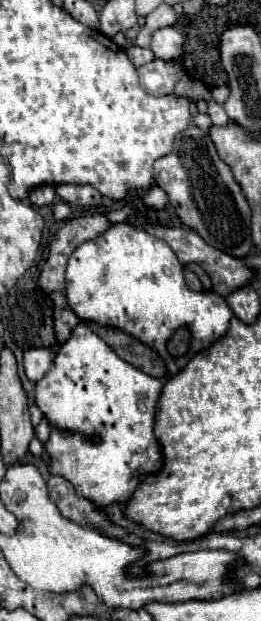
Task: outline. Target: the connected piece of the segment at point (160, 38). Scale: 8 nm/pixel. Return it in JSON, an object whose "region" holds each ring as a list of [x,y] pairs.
{"region":[[[162,27],[152,35],[152,53],[158,59],[182,61],[184,55],[184,35],[174,27]]]}

